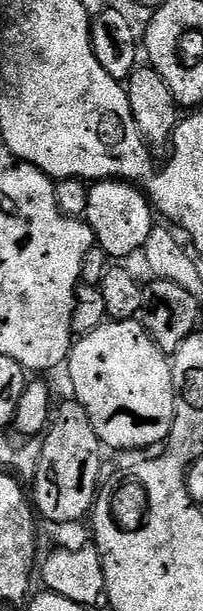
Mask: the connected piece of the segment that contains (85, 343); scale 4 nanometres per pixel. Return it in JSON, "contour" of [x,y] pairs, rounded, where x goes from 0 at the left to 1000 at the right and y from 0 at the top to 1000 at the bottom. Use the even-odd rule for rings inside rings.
{"contour":[[[680,524],[507,527],[478,542],[384,553],[350,566],[320,606],[350,615],[365,655],[419,666],[493,722],[547,735],[724,735],[739,728],[798,730],[862,691],[862,612],[828,579],[798,578],[764,556]]]}

